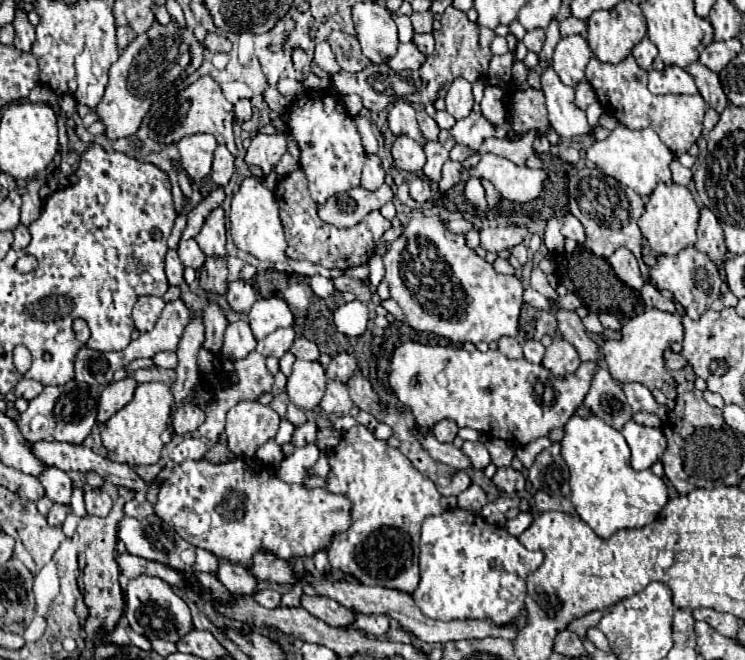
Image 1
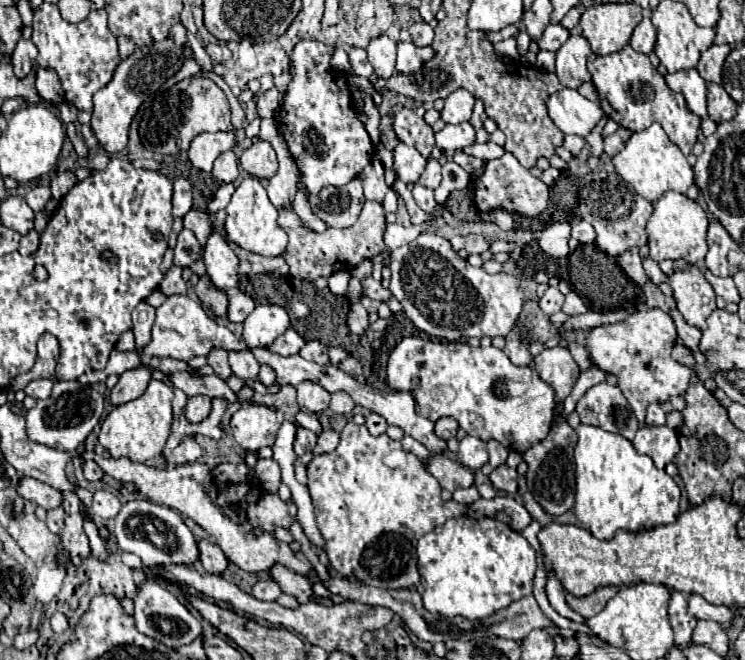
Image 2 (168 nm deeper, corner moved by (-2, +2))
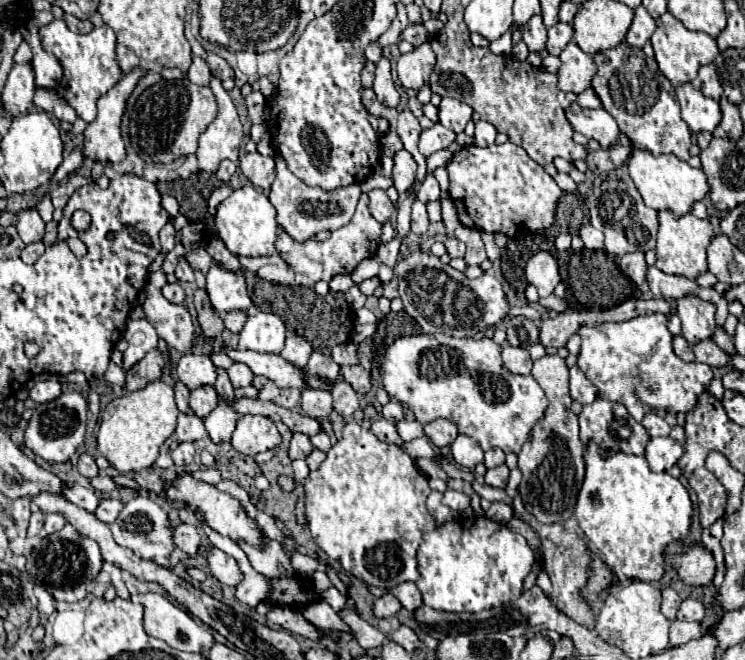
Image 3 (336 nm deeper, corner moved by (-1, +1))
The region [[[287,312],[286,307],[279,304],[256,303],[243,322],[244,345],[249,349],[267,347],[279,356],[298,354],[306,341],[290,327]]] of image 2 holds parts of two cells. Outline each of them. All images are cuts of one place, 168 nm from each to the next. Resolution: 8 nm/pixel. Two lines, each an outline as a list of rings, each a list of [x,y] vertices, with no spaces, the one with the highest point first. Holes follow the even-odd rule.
[[[256,303],[243,322],[242,339],[249,349],[266,348],[290,327],[287,309],[279,304]]]
[[[289,327],[285,330],[284,334],[281,334],[280,337],[277,337],[276,340],[273,341],[272,345],[266,347],[267,350],[272,351],[273,354],[287,357],[298,354],[304,344],[306,344],[305,339],[303,339],[295,329]]]

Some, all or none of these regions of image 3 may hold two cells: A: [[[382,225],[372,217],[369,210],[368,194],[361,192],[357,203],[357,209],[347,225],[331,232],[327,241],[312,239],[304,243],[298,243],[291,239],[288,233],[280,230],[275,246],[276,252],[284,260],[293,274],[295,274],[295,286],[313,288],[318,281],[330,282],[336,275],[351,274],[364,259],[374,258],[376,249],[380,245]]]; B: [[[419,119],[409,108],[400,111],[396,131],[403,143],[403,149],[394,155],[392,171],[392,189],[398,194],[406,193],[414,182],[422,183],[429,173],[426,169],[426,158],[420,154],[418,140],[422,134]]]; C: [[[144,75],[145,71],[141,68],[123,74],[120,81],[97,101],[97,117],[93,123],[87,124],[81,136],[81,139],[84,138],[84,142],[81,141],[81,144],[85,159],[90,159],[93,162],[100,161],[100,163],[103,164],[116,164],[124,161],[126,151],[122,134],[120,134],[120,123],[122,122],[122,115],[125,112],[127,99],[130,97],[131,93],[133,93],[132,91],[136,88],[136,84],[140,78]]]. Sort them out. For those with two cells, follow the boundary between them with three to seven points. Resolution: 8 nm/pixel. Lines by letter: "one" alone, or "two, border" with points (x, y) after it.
A: one
B: two, border (403, 149), (407, 150), (415, 160), (415, 181)
C: one

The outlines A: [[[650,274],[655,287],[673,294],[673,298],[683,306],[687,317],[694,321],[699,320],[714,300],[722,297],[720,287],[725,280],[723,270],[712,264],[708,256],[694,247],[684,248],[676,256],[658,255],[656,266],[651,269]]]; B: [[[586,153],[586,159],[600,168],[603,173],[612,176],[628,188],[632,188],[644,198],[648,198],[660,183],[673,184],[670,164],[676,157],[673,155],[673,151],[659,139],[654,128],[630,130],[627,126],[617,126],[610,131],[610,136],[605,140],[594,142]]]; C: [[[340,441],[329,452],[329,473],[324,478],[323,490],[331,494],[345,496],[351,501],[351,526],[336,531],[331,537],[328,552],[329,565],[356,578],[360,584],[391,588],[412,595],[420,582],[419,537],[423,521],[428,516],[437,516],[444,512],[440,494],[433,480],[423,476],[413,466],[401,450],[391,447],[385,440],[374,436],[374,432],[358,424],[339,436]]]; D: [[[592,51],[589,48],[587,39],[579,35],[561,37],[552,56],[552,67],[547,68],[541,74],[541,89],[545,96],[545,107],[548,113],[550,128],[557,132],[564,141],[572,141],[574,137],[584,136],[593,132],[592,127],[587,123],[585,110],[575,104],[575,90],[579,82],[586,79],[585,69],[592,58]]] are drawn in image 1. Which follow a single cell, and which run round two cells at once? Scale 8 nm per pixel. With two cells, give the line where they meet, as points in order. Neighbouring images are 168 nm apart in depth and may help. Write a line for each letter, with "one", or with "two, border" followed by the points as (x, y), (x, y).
A: one
B: one
C: one
D: two, border (552, 67), (556, 75), (565, 84), (573, 87)

